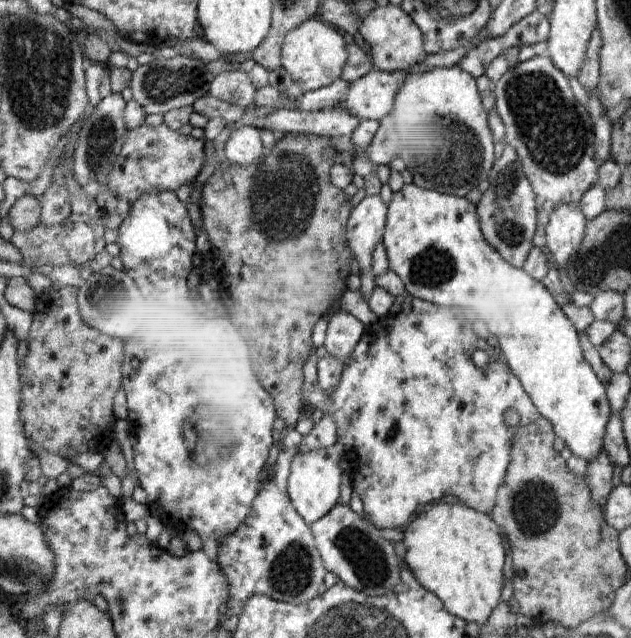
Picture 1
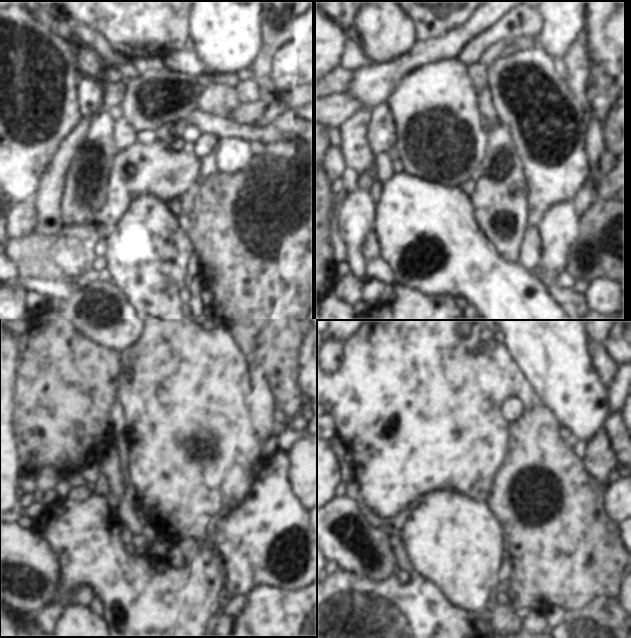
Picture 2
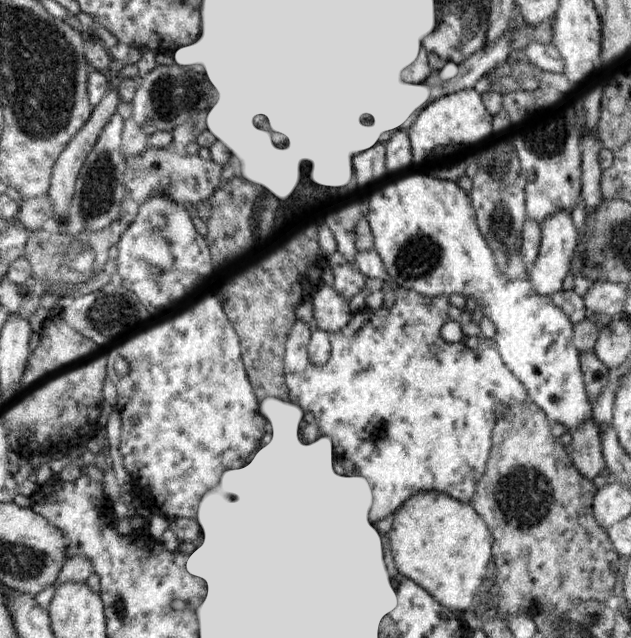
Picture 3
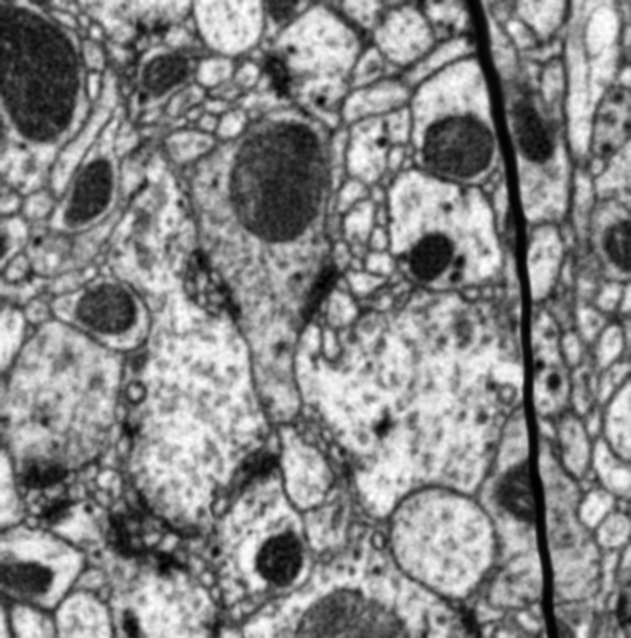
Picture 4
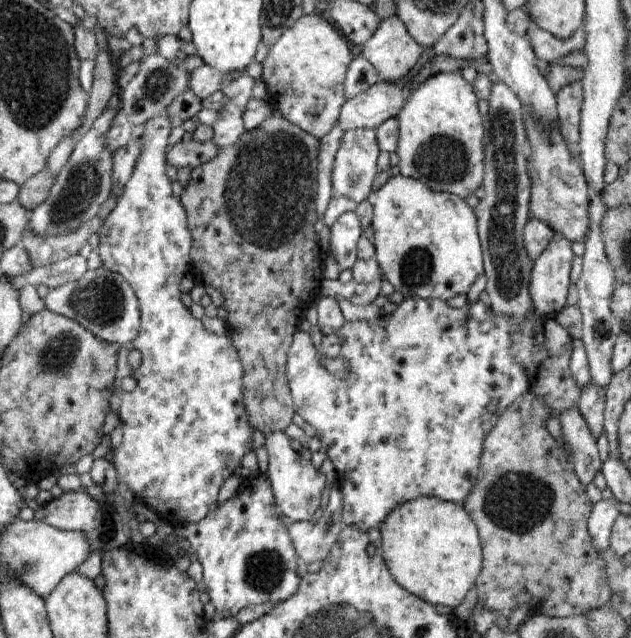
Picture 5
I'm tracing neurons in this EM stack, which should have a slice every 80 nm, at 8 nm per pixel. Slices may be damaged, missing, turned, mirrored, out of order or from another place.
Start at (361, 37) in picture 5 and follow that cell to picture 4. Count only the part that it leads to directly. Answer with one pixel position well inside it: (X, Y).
(360, 5)

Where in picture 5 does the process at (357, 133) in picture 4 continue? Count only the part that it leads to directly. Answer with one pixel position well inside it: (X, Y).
(354, 168)

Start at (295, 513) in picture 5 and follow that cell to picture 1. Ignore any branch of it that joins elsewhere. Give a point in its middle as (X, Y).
(314, 479)

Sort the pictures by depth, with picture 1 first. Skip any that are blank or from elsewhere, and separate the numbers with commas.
1, 2, 3, 4, 5

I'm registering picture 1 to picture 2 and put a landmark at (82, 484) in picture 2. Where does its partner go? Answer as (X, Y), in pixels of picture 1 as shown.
(84, 474)

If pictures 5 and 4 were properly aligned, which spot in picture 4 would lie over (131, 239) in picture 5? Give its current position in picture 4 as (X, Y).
(137, 248)

